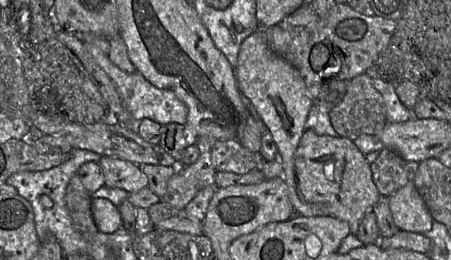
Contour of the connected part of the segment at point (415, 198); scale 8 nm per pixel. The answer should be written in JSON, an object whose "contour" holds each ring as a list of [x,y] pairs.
{"contour":[[[414,182],[407,183],[388,200],[393,219],[400,230],[425,234],[432,229],[434,219]]]}

